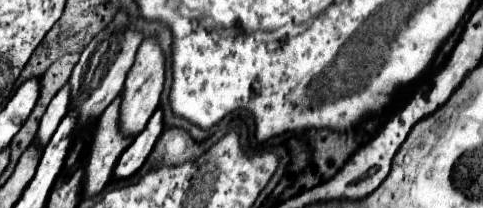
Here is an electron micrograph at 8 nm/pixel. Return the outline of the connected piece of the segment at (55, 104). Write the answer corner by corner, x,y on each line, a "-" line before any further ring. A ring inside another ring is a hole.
69,86
61,88
59,94
55,94
55,98
51,100
47,112
43,114
41,118
41,124
39,124
39,130
33,138
33,142
39,142
39,148
43,150
43,146
47,146
47,142
51,140
51,134
55,132
55,128
59,126
61,118
65,116
67,112
67,102
69,102

